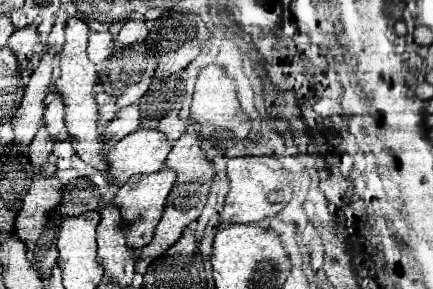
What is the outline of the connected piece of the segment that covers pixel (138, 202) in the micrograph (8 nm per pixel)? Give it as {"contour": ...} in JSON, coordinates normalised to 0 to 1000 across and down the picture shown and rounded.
{"contour":[[[370,588],[356,602],[323,602],[323,609],[305,609],[291,637],[282,637],[273,651],[273,664],[259,685],[259,706],[273,713],[277,727],[277,754],[282,754],[282,796],[291,810],[291,837],[300,865],[323,865],[328,851],[337,851],[351,830],[356,789],[374,747],[379,727],[379,699],[383,678],[402,637],[406,602],[397,588]]]}

